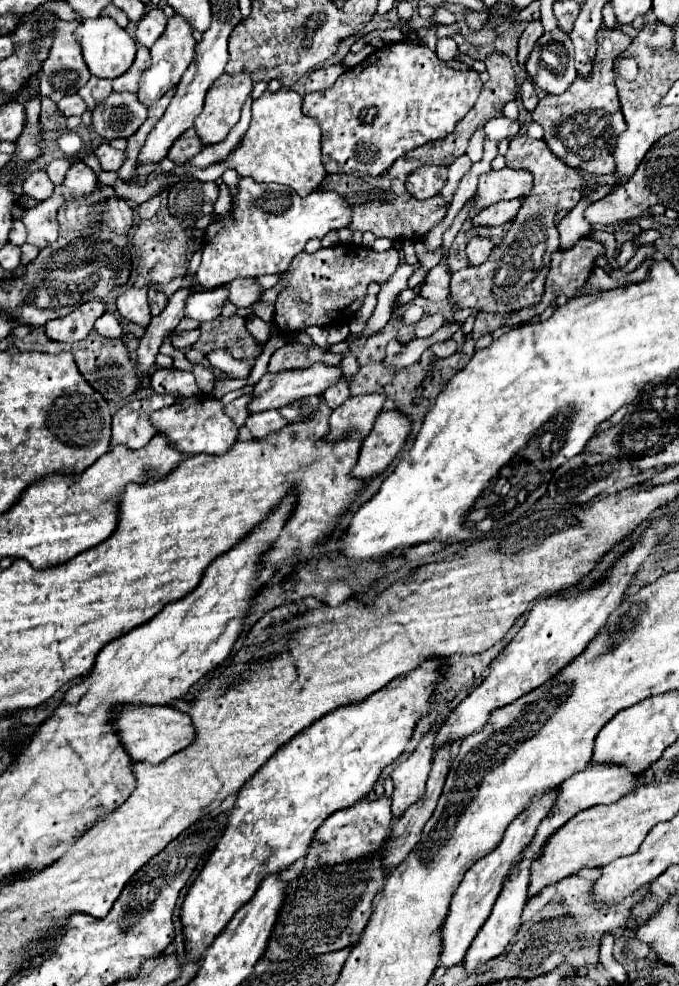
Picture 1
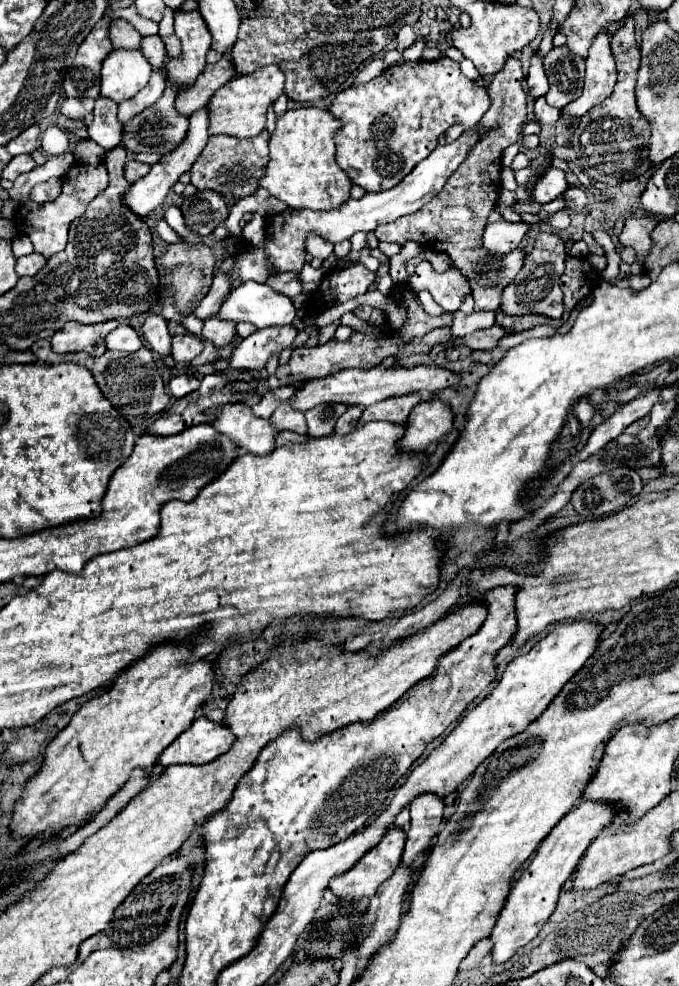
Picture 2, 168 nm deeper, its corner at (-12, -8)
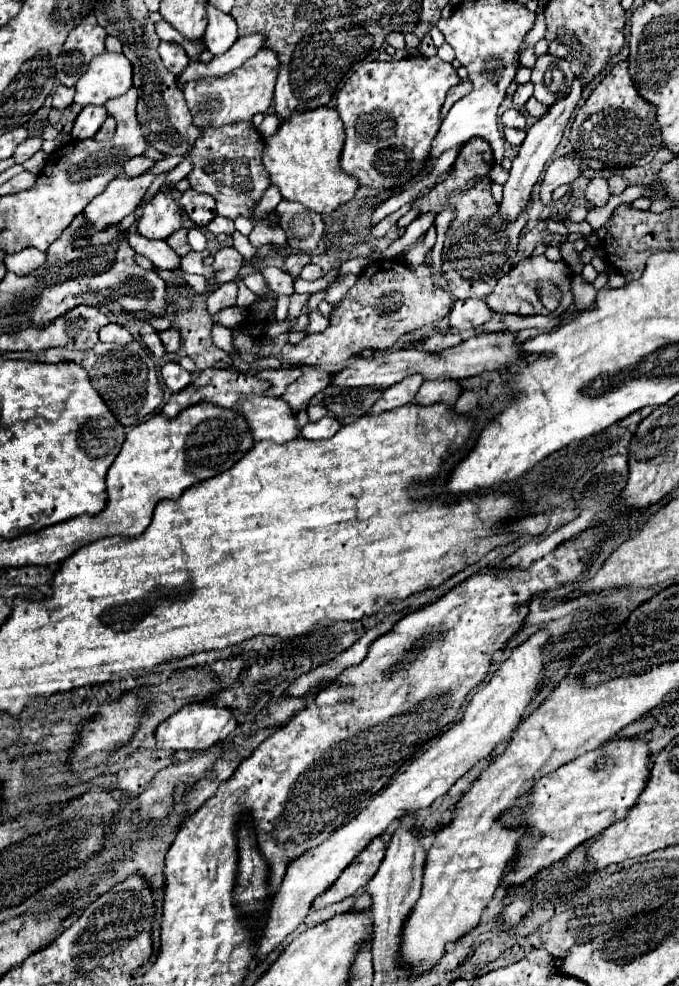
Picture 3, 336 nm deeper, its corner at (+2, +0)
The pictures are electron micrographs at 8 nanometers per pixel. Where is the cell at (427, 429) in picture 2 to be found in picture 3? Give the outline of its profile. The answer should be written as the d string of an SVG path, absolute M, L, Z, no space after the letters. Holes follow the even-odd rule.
M436 379L436 381L424 381L420 391L416 393L416 399L412 399L414 405L434 405L434 403L448 403L454 405L460 395L458 381L454 379Z

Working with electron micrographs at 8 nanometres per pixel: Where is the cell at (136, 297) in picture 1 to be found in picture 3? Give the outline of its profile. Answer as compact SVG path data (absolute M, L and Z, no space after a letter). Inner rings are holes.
M146 323L144 327L142 327L142 341L148 345L148 349L156 355L156 357L162 357L166 351L164 351L164 345L160 343L160 337L158 337L158 331L150 325L150 323Z

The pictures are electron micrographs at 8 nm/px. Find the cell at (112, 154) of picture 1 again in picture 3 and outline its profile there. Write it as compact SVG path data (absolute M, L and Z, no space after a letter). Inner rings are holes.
M132 157L132 159L128 159L128 163L124 163L124 175L126 177L138 177L144 171L148 171L150 167L152 167L152 159Z

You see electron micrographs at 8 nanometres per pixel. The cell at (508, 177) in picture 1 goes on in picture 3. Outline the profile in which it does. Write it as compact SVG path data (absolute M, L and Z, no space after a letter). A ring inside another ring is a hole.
M558 157L554 159L548 169L546 169L546 175L540 183L540 201L544 205L552 203L550 201L550 195L556 187L564 185L564 183L572 183L574 179L580 177L580 167L570 159L570 157Z

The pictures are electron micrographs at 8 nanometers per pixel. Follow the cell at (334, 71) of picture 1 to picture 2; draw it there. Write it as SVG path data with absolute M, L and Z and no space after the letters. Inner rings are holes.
M380 59L368 61L368 63L366 63L366 67L364 67L364 69L358 73L356 83L366 83L366 81L370 81L370 79L374 79L374 77L382 75L382 71L384 71L386 67L388 67L388 65L386 65L384 61L380 61Z

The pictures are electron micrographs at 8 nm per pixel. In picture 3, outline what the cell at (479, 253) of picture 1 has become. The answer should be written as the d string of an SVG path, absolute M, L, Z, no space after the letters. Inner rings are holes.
M576 77L576 79L574 79L574 85L572 85L572 91L570 91L564 99L556 101L556 103L548 109L548 113L546 113L544 117L540 117L540 119L528 129L526 139L524 139L524 143L522 143L518 155L516 155L514 161L512 161L510 177L508 177L508 181L504 183L504 199L502 199L502 203L500 203L500 207L498 207L498 215L502 217L504 223L512 223L512 219L516 219L516 215L520 215L520 213L526 209L528 199L530 199L530 193L532 193L534 185L538 183L538 179L540 179L540 175L542 175L542 171L544 171L544 165L548 163L548 159L552 157L556 145L560 143L562 133L564 133L564 129L566 129L566 125L568 125L568 121L570 121L570 117L572 117L572 113L574 113L574 107L576 107L578 101L582 99L582 93L584 93L584 85L582 85L580 79Z

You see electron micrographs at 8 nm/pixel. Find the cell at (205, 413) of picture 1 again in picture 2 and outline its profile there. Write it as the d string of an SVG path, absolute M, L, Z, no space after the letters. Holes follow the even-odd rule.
M222 405L218 407L218 411L214 411L214 415L218 415L218 419L212 421L214 429L234 439L234 443L238 443L242 451L254 455L268 455L276 449L276 437L280 429L276 429L270 419L256 417L248 405Z

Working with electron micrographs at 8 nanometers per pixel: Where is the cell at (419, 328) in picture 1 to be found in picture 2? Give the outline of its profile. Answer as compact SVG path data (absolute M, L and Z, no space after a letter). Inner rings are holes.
M456 311L454 323L452 323L452 337L466 337L474 331L488 329L496 323L494 319L496 319L496 313L492 313L492 311L474 311L468 315L462 311Z

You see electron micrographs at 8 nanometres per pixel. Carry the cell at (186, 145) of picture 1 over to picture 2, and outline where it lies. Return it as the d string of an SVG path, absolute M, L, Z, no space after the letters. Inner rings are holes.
M262 131L256 137L250 139L238 139L238 137L230 137L230 135L214 135L208 139L206 149L202 151L202 155L198 157L198 161L194 163L194 167L190 169L192 173L192 185L198 191L216 191L222 197L226 197L228 205L254 195L258 191L258 181L264 175L264 169L270 161L268 157L268 131Z

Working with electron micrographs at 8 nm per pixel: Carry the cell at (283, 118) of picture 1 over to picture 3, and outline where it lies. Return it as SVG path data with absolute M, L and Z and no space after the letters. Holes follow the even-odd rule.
M318 107L310 111L294 111L286 121L280 123L274 135L264 139L264 151L262 151L262 163L270 175L270 185L276 185L282 199L298 201L310 211L316 211L320 215L328 215L334 209L338 209L342 203L350 201L356 193L358 181L350 175L346 175L340 169L340 151L344 145L344 125L334 107Z

